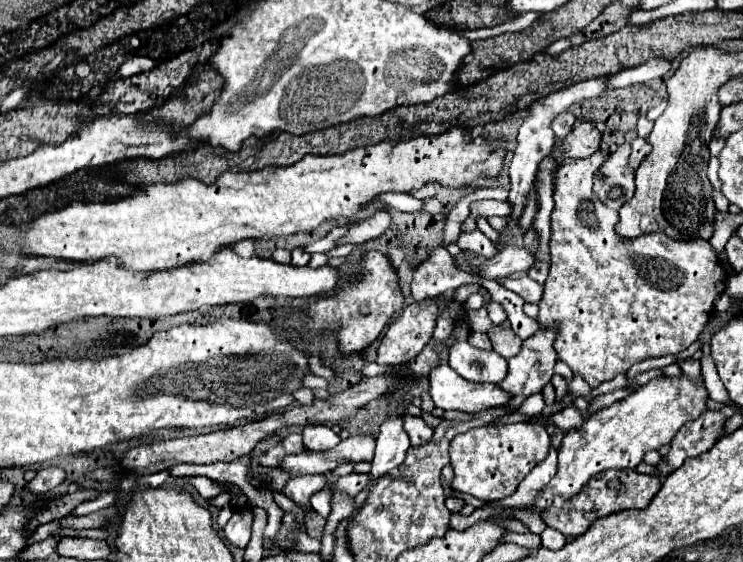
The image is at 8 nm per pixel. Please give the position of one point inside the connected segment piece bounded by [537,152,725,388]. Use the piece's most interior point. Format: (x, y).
(615, 303)

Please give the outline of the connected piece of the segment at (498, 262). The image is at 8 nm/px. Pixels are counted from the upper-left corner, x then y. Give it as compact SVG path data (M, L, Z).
M505 246L495 258L485 262L483 278L497 278L497 276L509 276L513 272L527 272L535 264L535 252L523 248L523 246Z

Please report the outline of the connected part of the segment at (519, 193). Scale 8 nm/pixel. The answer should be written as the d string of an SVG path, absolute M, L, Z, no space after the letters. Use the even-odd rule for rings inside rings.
M603 76L598 78L591 78L586 80L586 88L581 88L583 84L575 84L575 90L577 92L553 92L549 96L545 96L543 100L535 102L531 106L531 116L523 122L523 126L519 128L519 134L517 134L517 146L515 146L515 152L513 152L513 158L511 158L511 166L509 166L509 178L511 178L511 194L509 194L509 202L513 204L513 218L517 220L521 216L521 210L525 206L525 196L529 192L529 188L533 186L533 180L535 180L535 174L537 174L537 168L539 168L539 162L551 152L553 144L555 144L555 134L551 130L551 120L567 110L571 104L575 102L581 102L581 100L589 100L589 98L595 98L599 94L603 94L607 90L607 80L611 76Z

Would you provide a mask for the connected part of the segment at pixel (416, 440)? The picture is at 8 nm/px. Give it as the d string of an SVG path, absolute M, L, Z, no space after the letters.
M409 412L403 414L403 428L409 434L413 446L421 446L421 444L429 442L433 436L433 428L427 426L419 416L411 416Z

